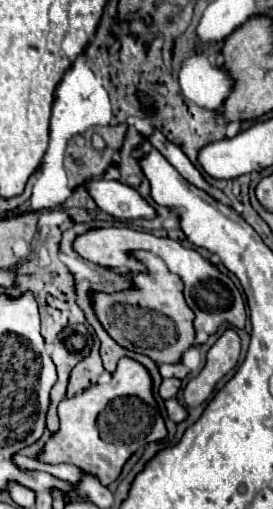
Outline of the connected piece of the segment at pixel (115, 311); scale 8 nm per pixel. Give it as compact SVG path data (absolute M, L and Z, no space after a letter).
M135 254L135 258L139 258L147 266L147 272L139 272L133 276L133 290L115 294L93 294L95 312L103 328L121 346L141 352L157 364L181 362L183 354L195 344L195 314L185 304L183 284L179 282L179 278L175 278L175 274L167 270L161 258L155 258L155 254Z

